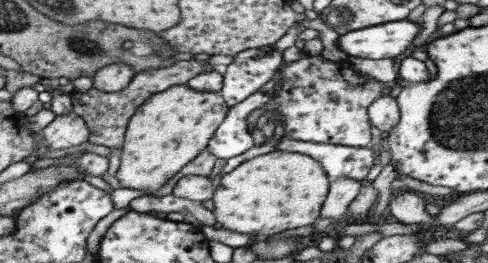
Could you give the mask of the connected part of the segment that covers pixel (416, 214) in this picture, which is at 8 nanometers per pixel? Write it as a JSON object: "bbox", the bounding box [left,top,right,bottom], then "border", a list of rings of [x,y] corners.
{"bbox":[387,190,437,225],"border":[[[410,190],[390,199],[387,211],[401,224],[437,225],[437,221],[425,211],[423,200]]]}

